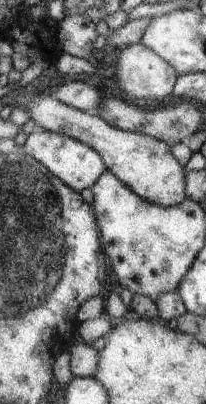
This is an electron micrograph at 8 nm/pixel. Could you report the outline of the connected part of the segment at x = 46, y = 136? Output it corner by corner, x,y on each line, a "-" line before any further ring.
36,128
26,137
22,152
41,162
55,177
77,193
90,188
107,170
101,154
91,146
42,128

